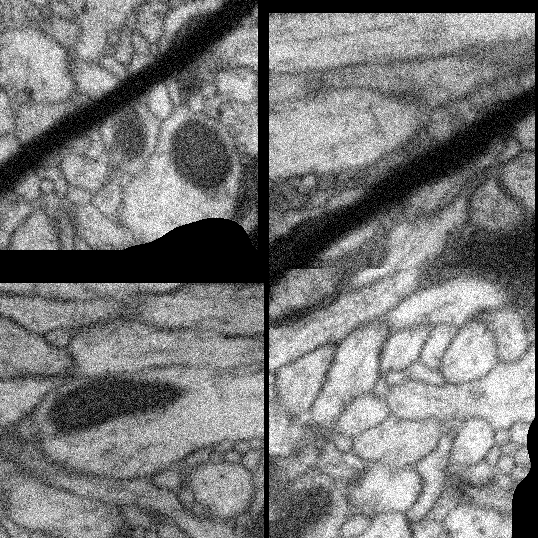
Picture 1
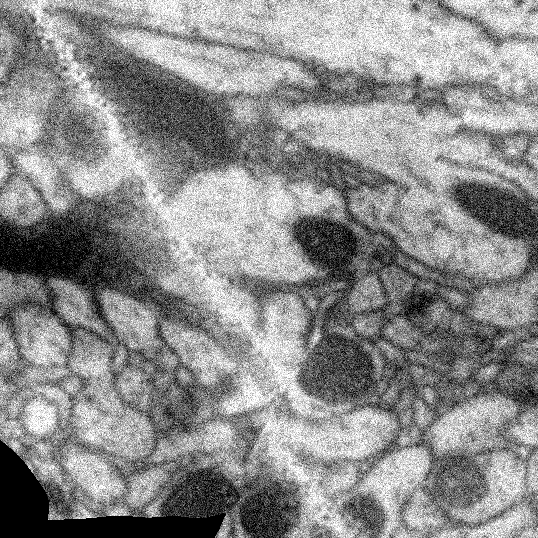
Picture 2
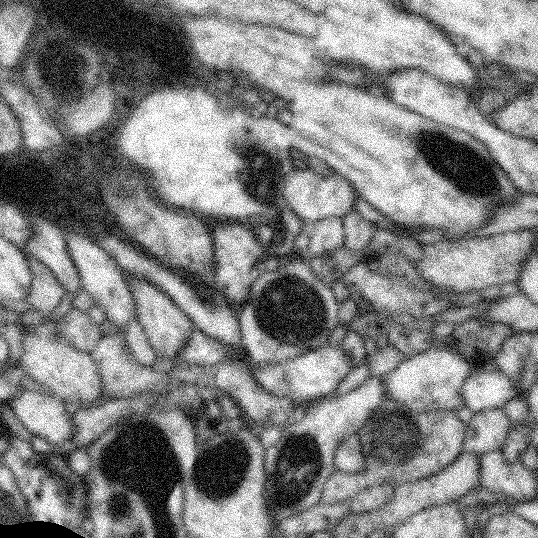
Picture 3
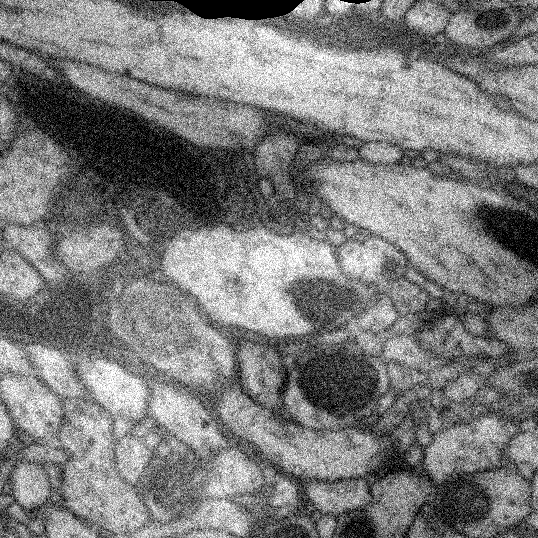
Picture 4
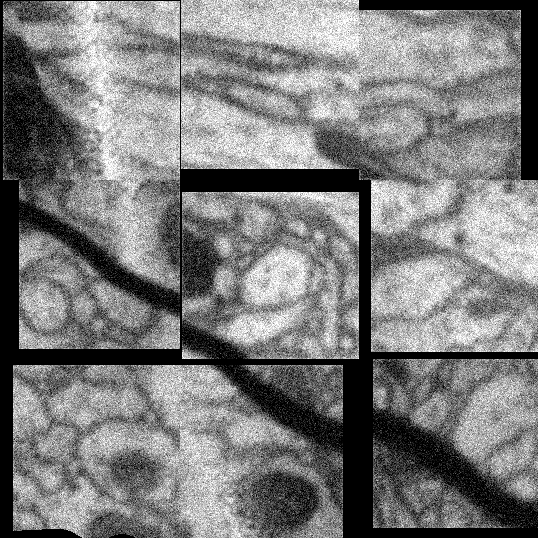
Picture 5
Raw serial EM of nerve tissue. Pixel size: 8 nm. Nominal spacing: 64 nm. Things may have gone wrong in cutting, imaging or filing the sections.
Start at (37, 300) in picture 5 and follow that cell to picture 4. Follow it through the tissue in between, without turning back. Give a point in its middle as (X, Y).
(34, 410)

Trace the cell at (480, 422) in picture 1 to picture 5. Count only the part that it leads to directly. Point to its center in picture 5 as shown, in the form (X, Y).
(18, 410)

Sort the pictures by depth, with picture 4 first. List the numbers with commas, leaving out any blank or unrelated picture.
4, 2, 3, 1, 5

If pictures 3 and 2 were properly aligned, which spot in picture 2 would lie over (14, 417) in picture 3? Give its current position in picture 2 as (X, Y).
(77, 485)

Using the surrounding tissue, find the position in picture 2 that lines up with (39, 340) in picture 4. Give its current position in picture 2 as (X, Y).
(40, 266)

